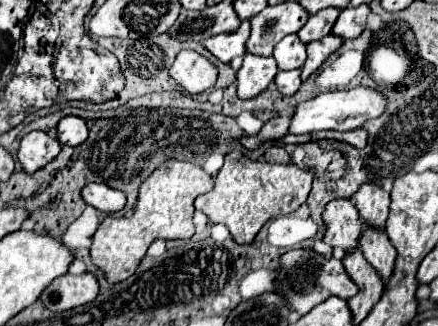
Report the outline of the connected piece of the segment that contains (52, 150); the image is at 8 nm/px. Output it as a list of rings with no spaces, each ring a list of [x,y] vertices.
[[[31,131],[31,133],[27,133],[21,139],[17,157],[21,161],[23,171],[33,173],[33,171],[45,167],[51,159],[55,159],[59,155],[61,147],[63,145],[57,143],[57,139],[51,137],[49,133],[45,133],[45,131]]]

